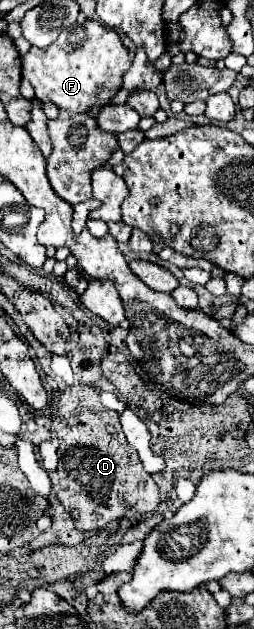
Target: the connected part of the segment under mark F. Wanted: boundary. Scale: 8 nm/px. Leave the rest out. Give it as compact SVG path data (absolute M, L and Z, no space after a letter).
M86 19L84 23L76 23L74 27L68 27L66 31L62 31L62 35L50 47L46 47L46 49L32 47L26 55L22 55L22 77L32 83L36 99L42 103L50 101L58 109L68 109L74 113L86 113L88 109L100 111L122 89L122 77L130 69L132 61L134 61L134 55L122 45L118 31L106 27L98 21Z

